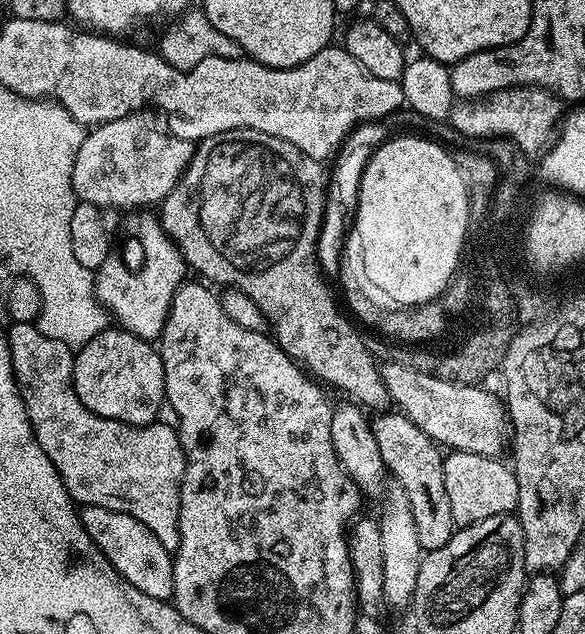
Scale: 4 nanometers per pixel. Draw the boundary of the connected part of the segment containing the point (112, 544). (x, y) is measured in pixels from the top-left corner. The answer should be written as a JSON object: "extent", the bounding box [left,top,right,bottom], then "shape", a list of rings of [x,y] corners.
{"extent":[79,505,174,600],"shape":[[[98,505],[81,506],[79,513],[86,533],[90,533],[94,545],[102,549],[106,561],[110,561],[110,565],[118,569],[121,577],[130,581],[134,589],[142,589],[146,597],[171,600],[174,589],[173,552],[162,549],[162,541],[158,541],[158,537],[154,537],[154,533],[150,533],[150,529],[142,525],[142,521],[121,511],[102,509]]]}

